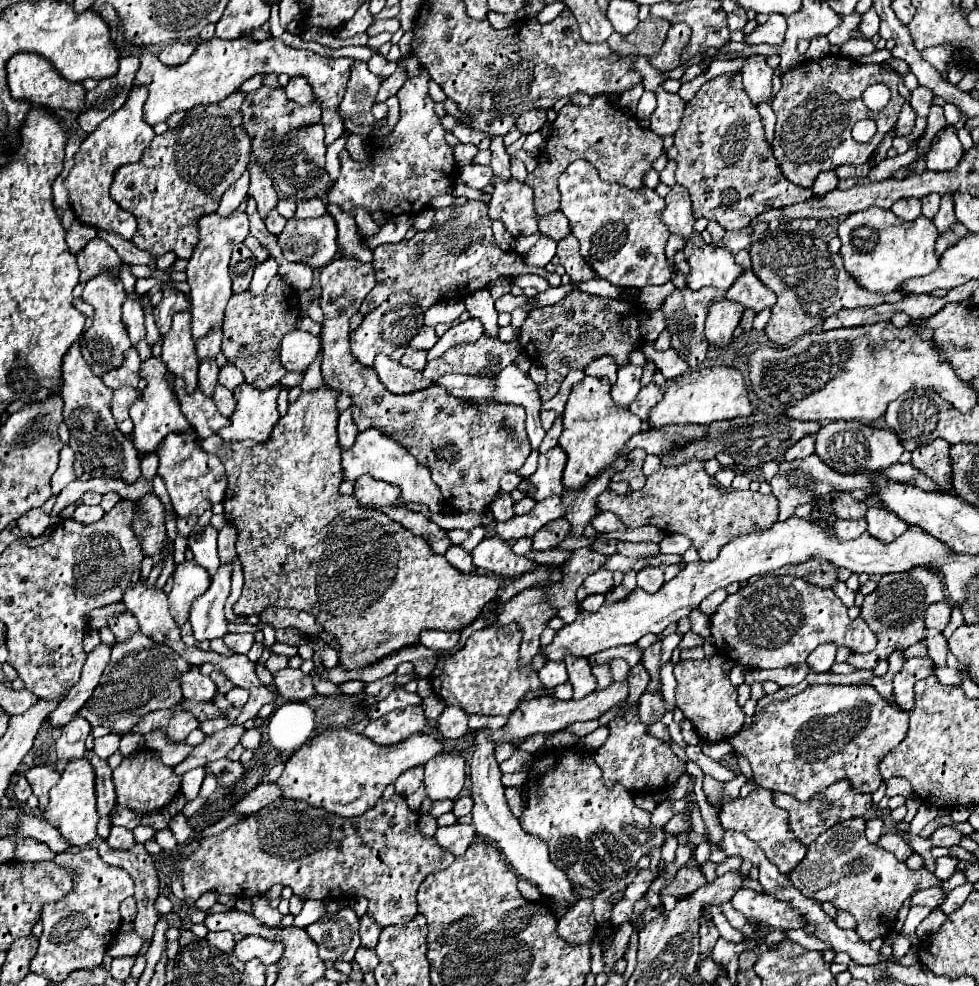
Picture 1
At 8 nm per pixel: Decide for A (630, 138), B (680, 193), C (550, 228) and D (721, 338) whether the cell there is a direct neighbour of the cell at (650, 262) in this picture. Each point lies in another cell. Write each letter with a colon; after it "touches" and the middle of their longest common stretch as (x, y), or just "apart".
A: touches (598, 174)
B: touches (662, 219)
C: touches (567, 219)
D: apart

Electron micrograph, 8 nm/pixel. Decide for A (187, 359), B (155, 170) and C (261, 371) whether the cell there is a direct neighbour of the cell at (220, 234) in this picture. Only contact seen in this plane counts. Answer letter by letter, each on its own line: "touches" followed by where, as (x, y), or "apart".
A: touches (190, 326)
B: touches (198, 232)
C: touches (225, 308)

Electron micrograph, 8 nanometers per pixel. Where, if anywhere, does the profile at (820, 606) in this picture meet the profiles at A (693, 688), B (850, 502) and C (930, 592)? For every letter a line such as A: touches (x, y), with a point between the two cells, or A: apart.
A: touches (724, 654)
B: apart
C: touches (872, 634)

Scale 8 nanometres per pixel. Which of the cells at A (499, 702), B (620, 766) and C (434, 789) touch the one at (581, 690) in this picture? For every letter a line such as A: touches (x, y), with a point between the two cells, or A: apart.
A: apart
B: apart
C: apart

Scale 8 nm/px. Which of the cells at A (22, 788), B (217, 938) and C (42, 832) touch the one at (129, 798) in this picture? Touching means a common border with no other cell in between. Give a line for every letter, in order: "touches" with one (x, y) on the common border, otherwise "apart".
A: apart
B: apart
C: apart

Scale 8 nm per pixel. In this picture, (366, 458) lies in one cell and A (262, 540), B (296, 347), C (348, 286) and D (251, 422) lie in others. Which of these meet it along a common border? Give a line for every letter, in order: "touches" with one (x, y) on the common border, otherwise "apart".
A: touches (341, 465)
B: apart
C: touches (411, 455)
D: apart

